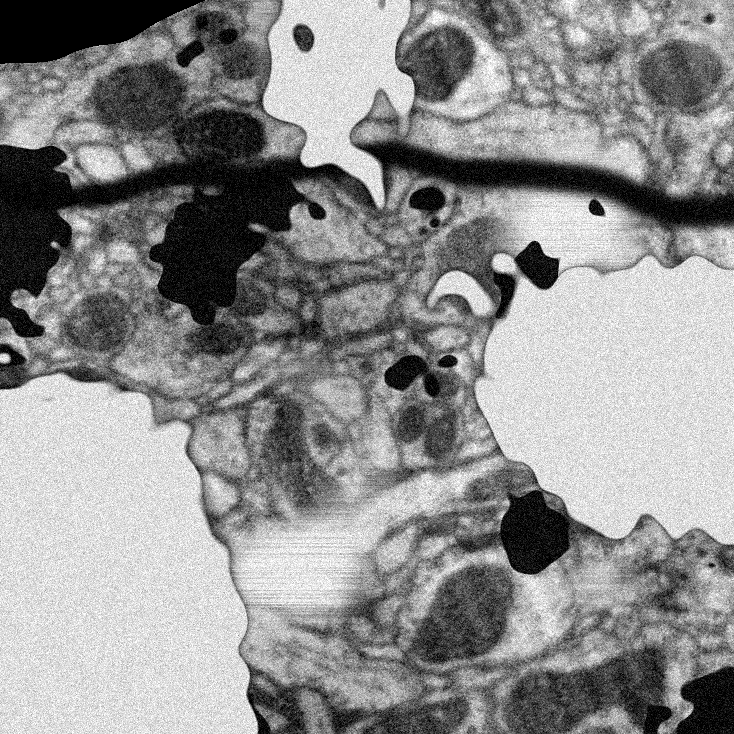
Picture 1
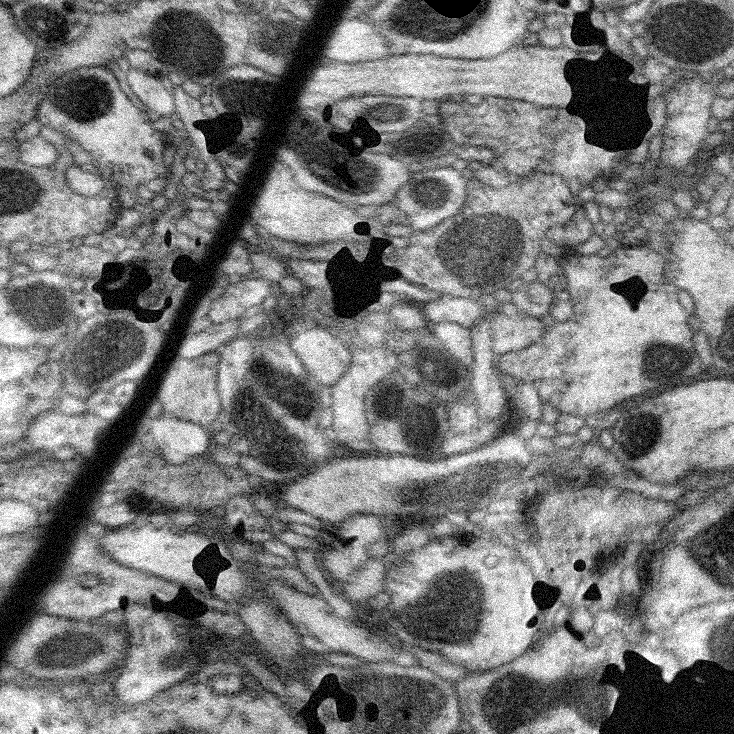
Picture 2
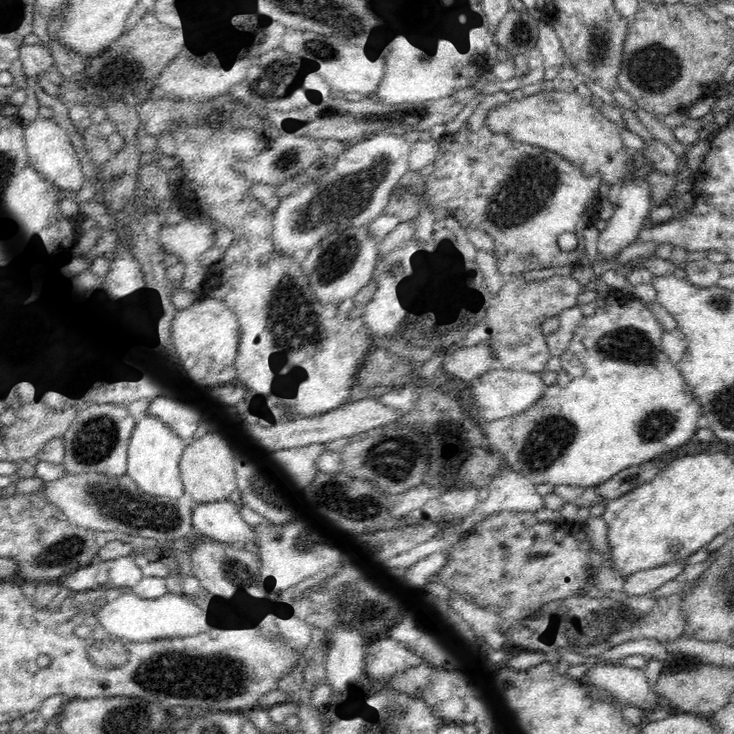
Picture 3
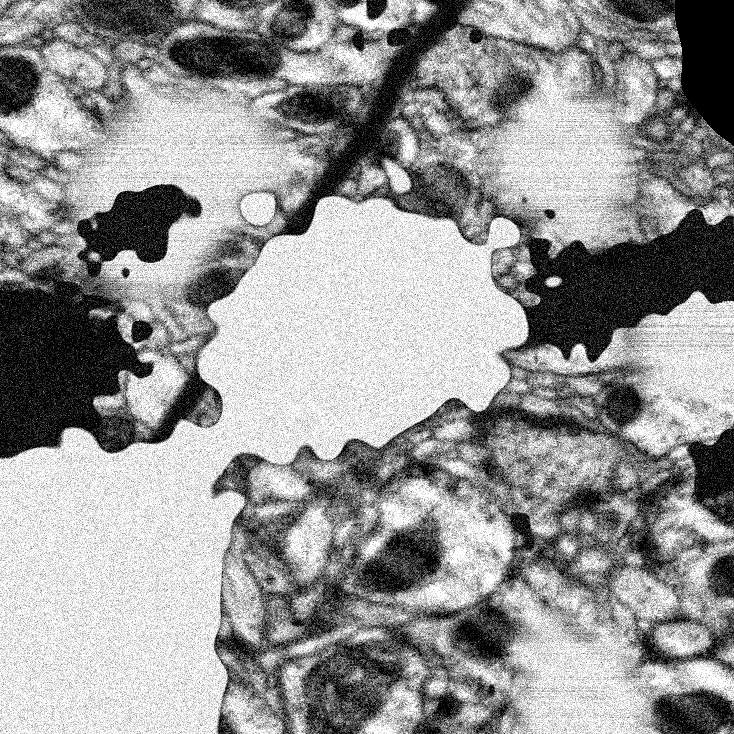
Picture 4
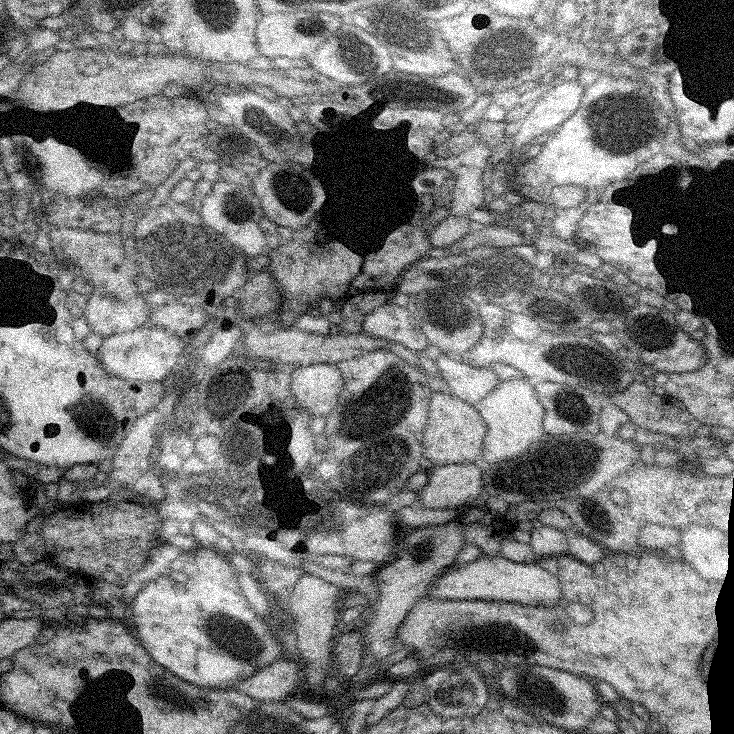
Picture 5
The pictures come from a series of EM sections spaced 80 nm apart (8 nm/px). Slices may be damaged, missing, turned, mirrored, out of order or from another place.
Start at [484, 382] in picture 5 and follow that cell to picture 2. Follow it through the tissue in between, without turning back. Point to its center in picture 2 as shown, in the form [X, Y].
[210, 340]

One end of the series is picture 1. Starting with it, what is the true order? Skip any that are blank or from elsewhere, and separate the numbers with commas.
1, 2, 4, 5, 3

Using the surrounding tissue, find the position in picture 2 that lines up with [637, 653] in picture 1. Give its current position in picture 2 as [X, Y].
[594, 653]

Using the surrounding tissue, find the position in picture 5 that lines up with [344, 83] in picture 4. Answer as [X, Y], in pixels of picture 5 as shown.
[315, 106]

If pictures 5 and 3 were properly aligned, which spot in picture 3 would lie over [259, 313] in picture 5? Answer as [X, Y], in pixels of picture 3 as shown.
[362, 385]

